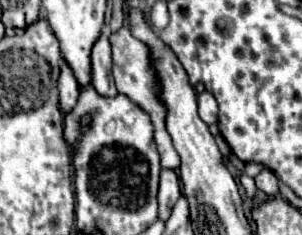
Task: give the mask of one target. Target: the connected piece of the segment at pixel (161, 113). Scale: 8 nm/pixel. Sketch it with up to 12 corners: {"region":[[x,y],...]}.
{"region":[[129,26],[111,34],[113,78],[153,120],[161,166],[179,166],[149,48]]}

